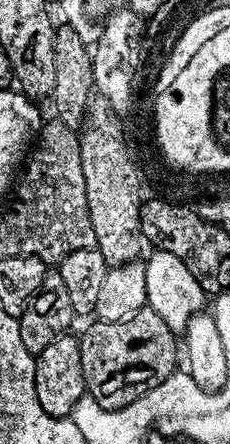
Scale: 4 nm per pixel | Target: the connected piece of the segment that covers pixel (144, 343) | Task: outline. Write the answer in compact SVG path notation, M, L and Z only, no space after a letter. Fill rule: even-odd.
M143 308L135 312L128 320L120 320L119 322L100 322L91 321L91 326L87 328L83 334L80 334L80 364L82 365L82 375L86 381L86 394L94 397L94 402L99 411L117 411L124 410L130 402L136 400L140 396L144 396L152 388L156 388L162 381L167 380L170 374L174 373L178 365L178 350L180 354L180 342L176 339L176 332L172 328L168 328L168 324L164 324L164 320L160 320L160 316L156 316L156 312L149 308Z

